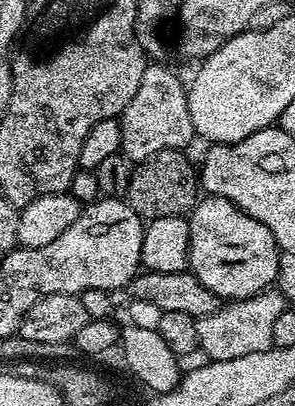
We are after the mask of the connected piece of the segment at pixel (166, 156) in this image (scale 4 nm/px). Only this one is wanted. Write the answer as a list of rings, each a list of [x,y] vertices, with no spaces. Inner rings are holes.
[[[162,149],[154,153],[154,157],[146,157],[142,162],[135,164],[130,177],[130,189],[128,190],[126,201],[134,213],[138,213],[141,219],[157,219],[158,217],[174,217],[175,215],[187,216],[198,202],[198,171],[190,160],[184,156],[185,152],[180,149]]]

